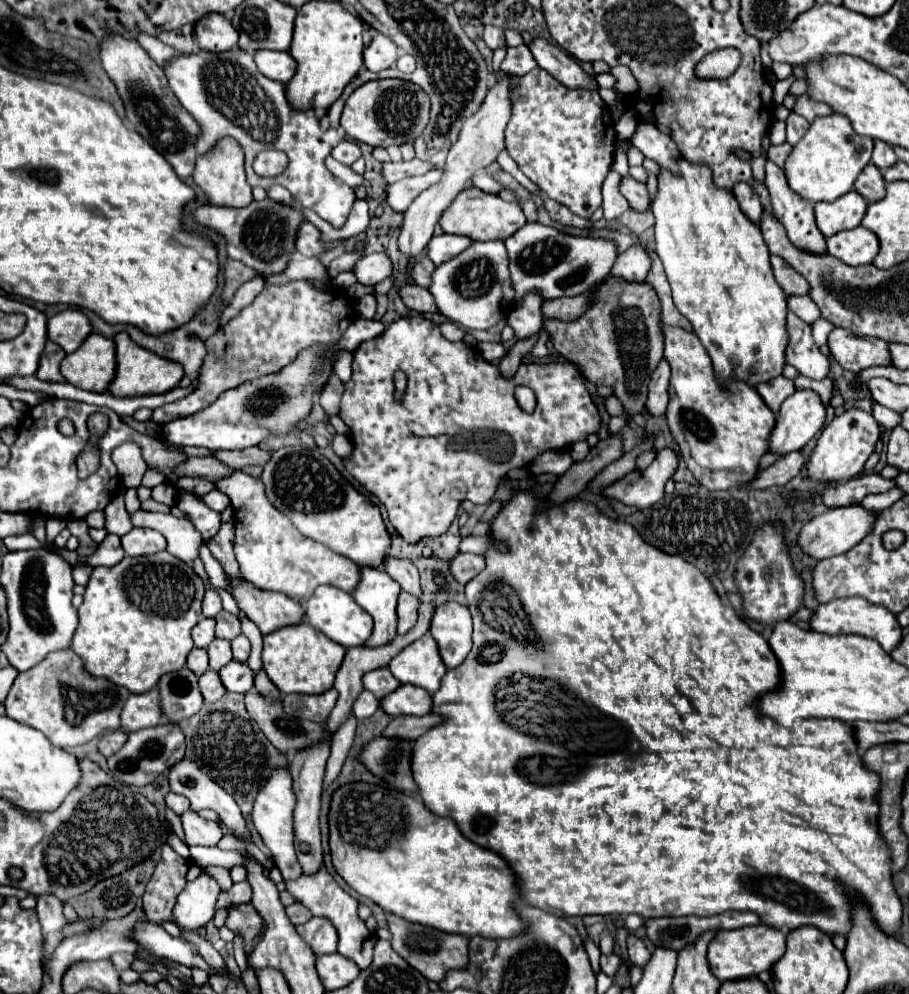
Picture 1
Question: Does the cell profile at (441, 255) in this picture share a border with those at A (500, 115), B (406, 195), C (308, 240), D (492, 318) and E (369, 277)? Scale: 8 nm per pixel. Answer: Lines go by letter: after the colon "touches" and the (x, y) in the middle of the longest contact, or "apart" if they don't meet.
A: touches (427, 244)
B: apart
C: apart
D: touches (456, 254)
E: apart

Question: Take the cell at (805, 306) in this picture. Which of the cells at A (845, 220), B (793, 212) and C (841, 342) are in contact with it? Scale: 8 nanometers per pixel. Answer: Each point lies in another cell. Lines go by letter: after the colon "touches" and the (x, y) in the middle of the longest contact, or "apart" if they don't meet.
A: apart
B: apart
C: apart

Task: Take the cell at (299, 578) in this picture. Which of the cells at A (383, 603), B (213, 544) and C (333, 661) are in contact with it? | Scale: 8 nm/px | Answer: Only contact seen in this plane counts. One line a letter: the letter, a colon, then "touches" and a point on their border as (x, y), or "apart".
A: touches (358, 582)
B: touches (234, 552)
C: apart

